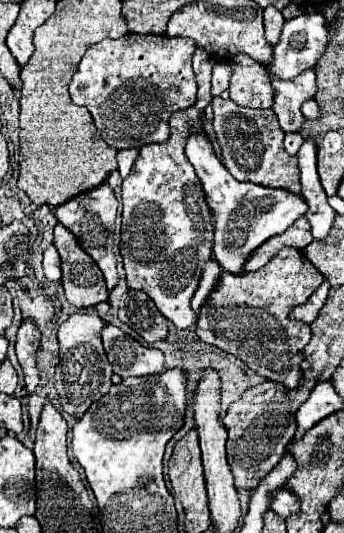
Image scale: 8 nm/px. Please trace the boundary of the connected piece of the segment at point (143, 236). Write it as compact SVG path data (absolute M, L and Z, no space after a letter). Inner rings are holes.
M196 48L194 74L198 82L196 106L174 112L170 116L170 138L162 144L142 146L132 172L122 182L122 240L120 254L124 260L128 286L134 290L146 290L158 310L178 328L194 328L198 324L196 312L190 308L190 300L202 278L204 266L214 260L214 216L202 194L202 182L194 174L184 148L186 138L194 130L204 130L202 114L210 104L210 76L214 58Z

